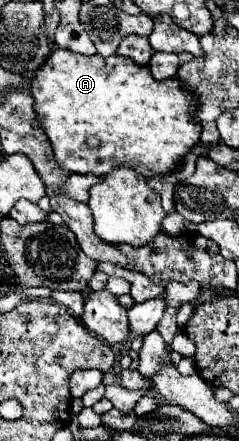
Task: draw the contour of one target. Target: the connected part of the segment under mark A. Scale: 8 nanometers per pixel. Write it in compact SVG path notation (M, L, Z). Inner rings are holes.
M56 49L46 63L36 71L30 93L34 97L34 111L38 115L38 127L48 135L54 155L62 167L70 173L106 175L114 167L130 167L144 177L172 173L188 155L188 151L200 141L200 125L192 119L196 103L190 93L184 93L180 81L152 79L148 65L138 65L128 57L112 55L78 55L70 49Z

